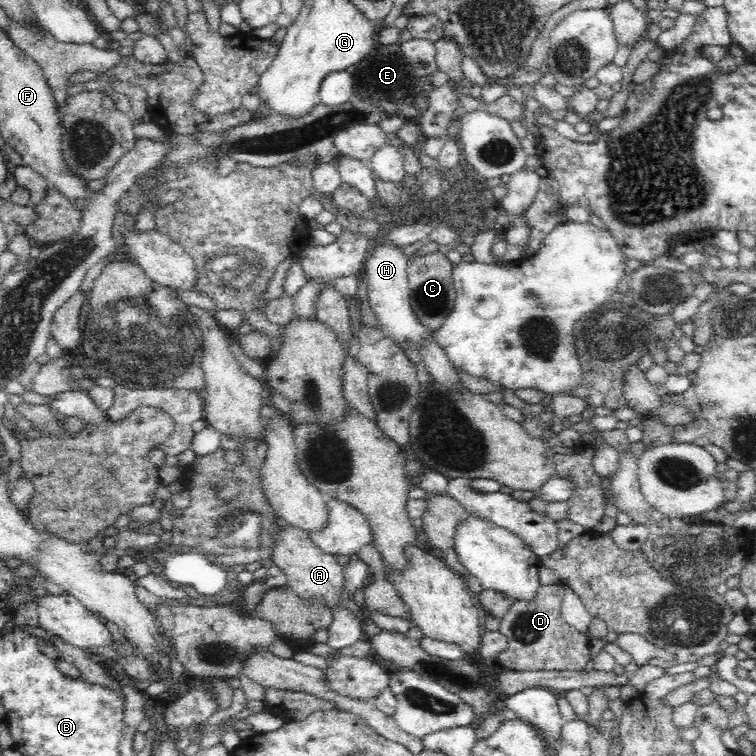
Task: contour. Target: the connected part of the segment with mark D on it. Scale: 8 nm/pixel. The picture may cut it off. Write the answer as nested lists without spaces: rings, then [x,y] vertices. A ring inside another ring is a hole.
[[[560,582],[541,586],[532,601],[516,601],[510,606],[499,629],[508,640],[508,648],[496,658],[502,667],[515,671],[583,671],[586,668],[591,640],[562,619],[564,592]]]

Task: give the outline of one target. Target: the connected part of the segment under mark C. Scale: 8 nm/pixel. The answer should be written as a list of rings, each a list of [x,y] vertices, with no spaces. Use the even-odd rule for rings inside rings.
[[[442,252],[409,259],[407,275],[409,280],[409,302],[418,320],[430,330],[435,331],[450,314],[456,300],[456,289],[452,272],[454,263],[451,263]]]

